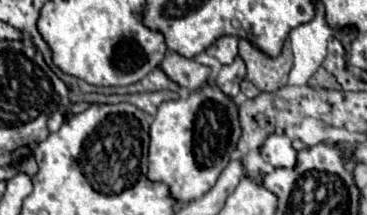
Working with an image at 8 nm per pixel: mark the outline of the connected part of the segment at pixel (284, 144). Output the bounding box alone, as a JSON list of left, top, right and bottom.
[262,134,296,168]

